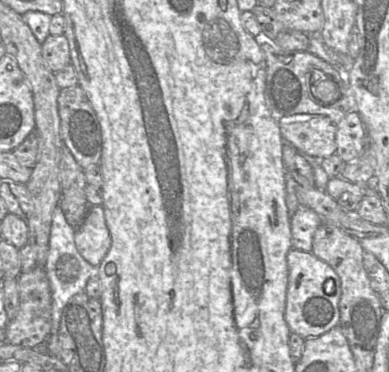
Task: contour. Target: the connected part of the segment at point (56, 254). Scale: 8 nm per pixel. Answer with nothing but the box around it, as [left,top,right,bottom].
[44,206,97,333]

